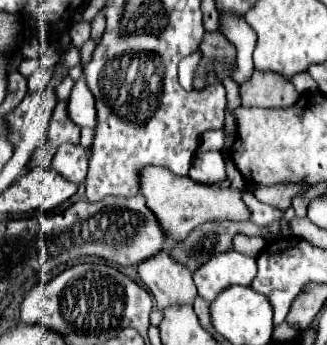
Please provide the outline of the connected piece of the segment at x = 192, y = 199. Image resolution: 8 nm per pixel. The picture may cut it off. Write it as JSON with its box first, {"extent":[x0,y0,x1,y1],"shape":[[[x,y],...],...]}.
{"extent":[139,167,249,245],"shape":[[[145,167],[145,171],[141,171],[139,187],[141,195],[147,201],[147,207],[157,217],[161,231],[173,245],[181,243],[201,223],[221,221],[221,219],[231,219],[231,221],[249,219],[249,209],[241,201],[241,191],[233,187],[227,189],[201,187],[193,183],[189,177],[169,175],[169,171],[165,171],[163,167]]]}

